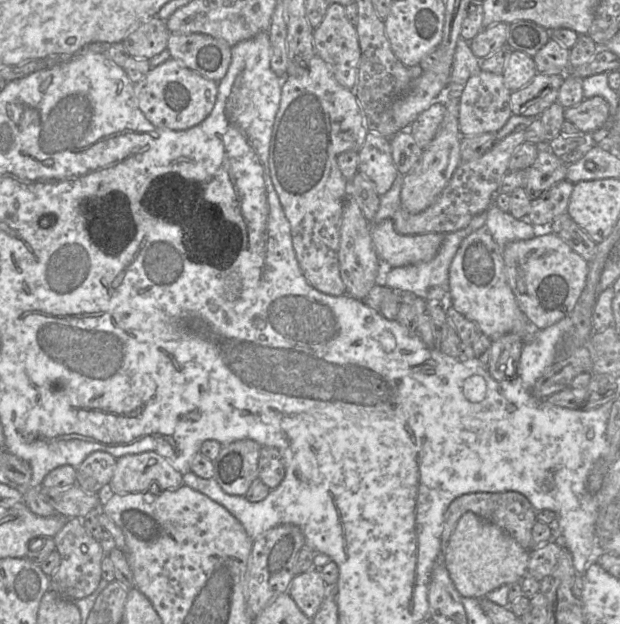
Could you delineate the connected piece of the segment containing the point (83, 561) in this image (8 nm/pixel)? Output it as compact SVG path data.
M66 518L64 526L53 539L61 562L57 571L50 577L50 589L71 601L91 595L102 579L101 563L106 556L99 541L85 529L82 518Z

